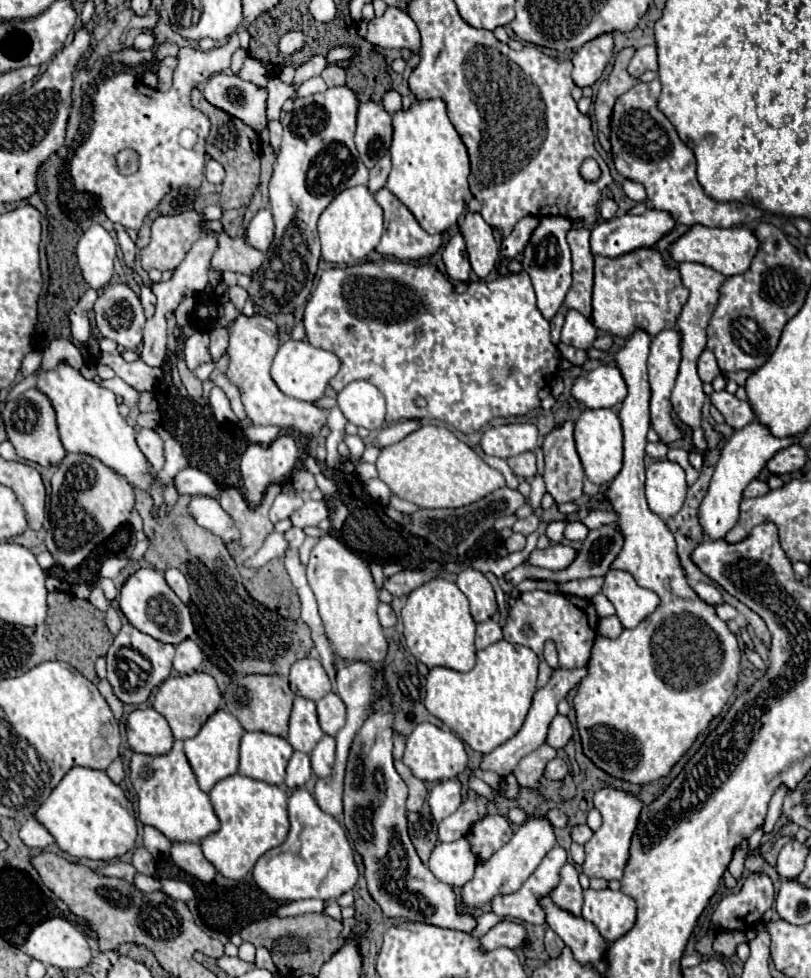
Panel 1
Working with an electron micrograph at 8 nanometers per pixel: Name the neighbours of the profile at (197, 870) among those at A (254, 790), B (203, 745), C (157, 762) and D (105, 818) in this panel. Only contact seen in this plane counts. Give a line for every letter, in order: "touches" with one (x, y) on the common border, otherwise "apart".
A: touches (207, 860)
B: apart
C: touches (187, 841)
D: apart

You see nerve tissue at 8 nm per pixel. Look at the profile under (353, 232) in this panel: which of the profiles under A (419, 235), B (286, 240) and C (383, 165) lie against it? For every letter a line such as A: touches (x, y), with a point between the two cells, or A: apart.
A: touches (382, 222)
B: touches (325, 209)
C: touches (369, 190)

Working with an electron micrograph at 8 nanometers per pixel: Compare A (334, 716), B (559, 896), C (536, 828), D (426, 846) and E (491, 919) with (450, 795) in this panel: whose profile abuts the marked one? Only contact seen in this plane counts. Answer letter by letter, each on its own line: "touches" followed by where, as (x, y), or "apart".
A: apart
B: apart
C: apart
D: touches (430, 813)
E: apart

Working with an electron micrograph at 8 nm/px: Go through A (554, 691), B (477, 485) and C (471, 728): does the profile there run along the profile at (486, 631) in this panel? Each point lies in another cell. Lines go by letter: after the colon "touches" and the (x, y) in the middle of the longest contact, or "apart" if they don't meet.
A: apart
B: apart
C: touches (489, 645)

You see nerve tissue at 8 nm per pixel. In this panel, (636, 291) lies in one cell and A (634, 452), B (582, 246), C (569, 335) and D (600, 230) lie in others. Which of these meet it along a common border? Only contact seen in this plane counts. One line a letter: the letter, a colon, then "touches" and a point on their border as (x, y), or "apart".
A: touches (642, 328)
B: touches (592, 287)
C: touches (593, 325)
D: touches (623, 254)

